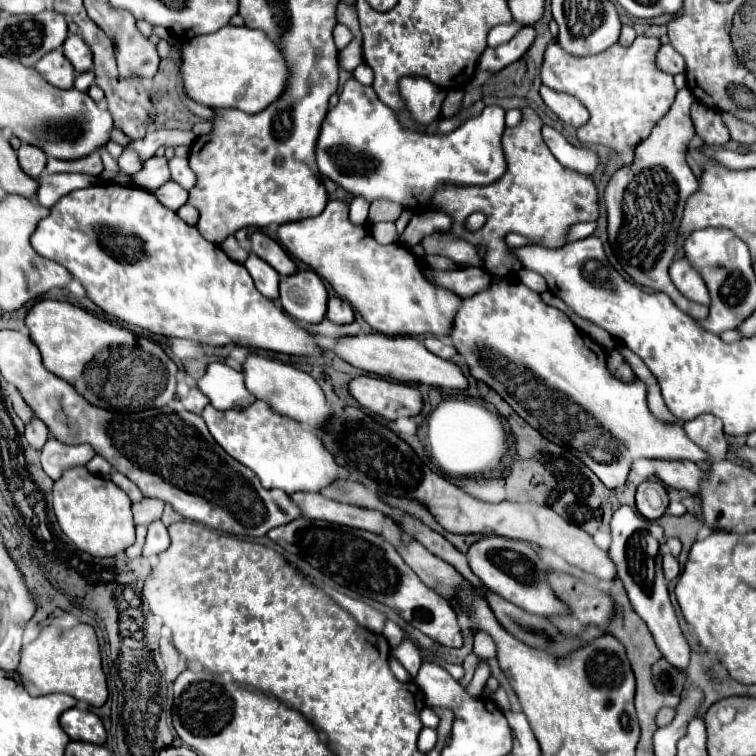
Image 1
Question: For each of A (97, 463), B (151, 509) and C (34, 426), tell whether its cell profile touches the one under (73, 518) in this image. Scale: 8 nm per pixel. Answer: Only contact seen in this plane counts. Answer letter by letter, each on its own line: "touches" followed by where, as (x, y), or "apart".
A: touches (95, 473)
B: touches (132, 513)
C: apart

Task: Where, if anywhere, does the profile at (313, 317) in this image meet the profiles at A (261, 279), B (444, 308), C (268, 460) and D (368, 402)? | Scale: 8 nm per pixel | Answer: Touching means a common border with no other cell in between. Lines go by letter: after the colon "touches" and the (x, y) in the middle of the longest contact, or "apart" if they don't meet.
A: touches (278, 288)
B: touches (318, 275)
C: apart
D: apart

